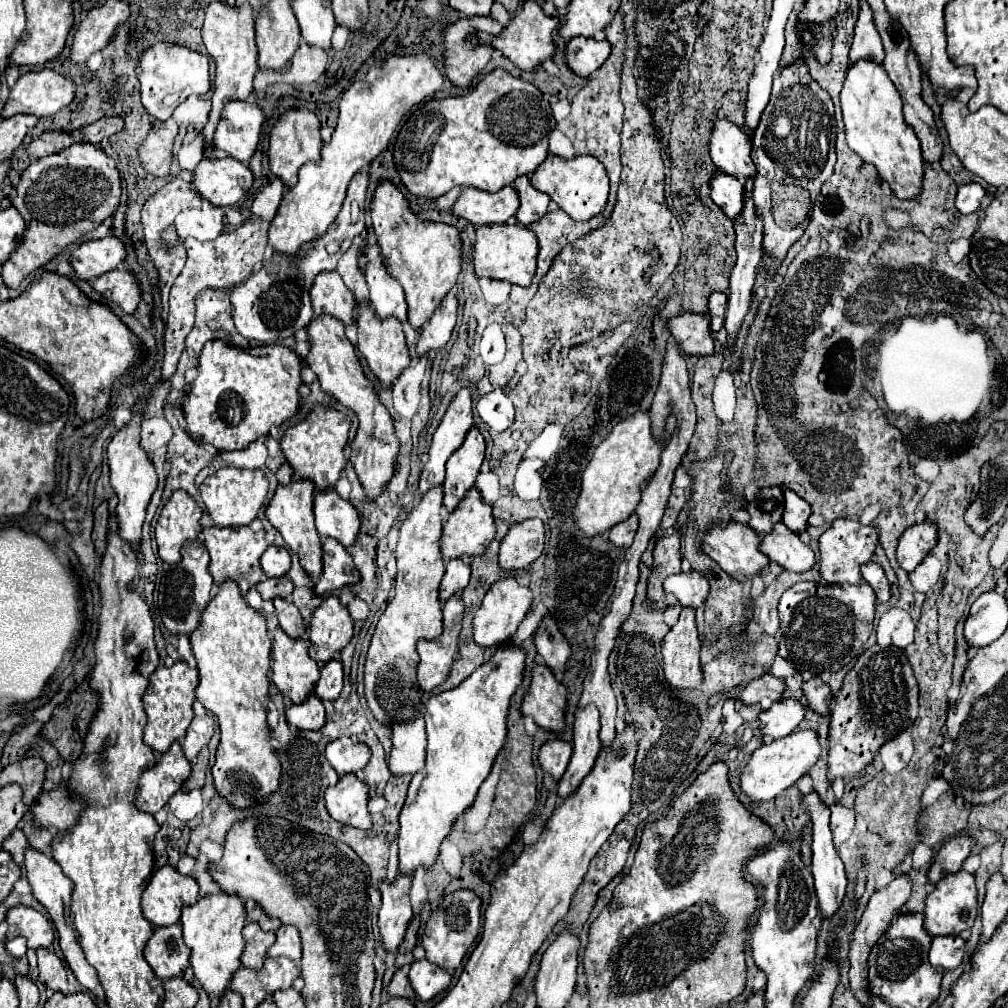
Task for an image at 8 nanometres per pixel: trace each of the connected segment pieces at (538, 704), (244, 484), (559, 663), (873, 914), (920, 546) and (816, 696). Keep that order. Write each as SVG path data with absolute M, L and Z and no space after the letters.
M537 664L533 668L533 680L527 696L523 698L521 712L525 716L531 716L539 728L559 734L565 730L565 708L565 686L555 680L553 672L547 666Z
M221 468L209 478L205 478L205 482L199 488L213 522L217 526L231 526L231 528L249 526L257 518L257 512L267 498L267 490L269 482L261 470L239 470L239 468Z
M547 618L541 622L537 634L535 634L535 646L539 656L543 656L545 664L555 672L563 674L567 670L569 658L571 658L571 646L567 638L559 632L553 618Z
M897 874L885 888L877 890L871 898L869 898L869 904L861 916L861 920L857 922L855 930L853 930L853 940L851 940L851 946L849 946L849 962L851 962L851 970L849 970L849 982L851 982L851 988L857 996L857 1000L861 1000L863 1006L869 1006L867 1002L867 956L873 948L873 944L887 932L893 916L901 910L901 906L909 900L911 896L911 888L913 888L913 882L909 880L907 874Z
M921 522L903 532L897 546L897 560L903 570L913 572L917 564L923 562L923 558L937 546L939 540L939 528L935 522Z
M813 676L803 684L803 694L809 702L809 708L819 712L819 714L829 714L829 704L831 704L831 688L825 684L819 676Z

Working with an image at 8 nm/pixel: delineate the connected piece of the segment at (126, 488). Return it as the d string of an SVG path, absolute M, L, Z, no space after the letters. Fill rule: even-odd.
M133 406L133 418L131 418L131 422L129 422L125 428L121 428L121 430L113 436L113 440L109 442L109 446L107 446L107 462L109 462L109 468L111 468L111 486L113 486L115 494L117 494L115 518L117 518L117 526L119 526L119 536L121 536L125 542L131 544L133 552L137 554L137 558L139 558L139 554L141 554L141 526L143 526L143 522L145 522L147 506L149 506L149 502L151 502L151 496L153 496L153 492L157 490L157 474L155 474L155 468L153 468L149 456L147 456L147 454L143 452L143 448L139 446L139 426L141 426L141 420L143 420L143 416L139 414L139 406Z

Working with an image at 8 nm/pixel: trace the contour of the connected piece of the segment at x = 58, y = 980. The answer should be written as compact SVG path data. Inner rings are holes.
M39 948L37 960L39 960L39 980L43 980L43 984L53 992L69 994L69 990L67 990L67 970L65 970L61 958L55 956L51 950Z

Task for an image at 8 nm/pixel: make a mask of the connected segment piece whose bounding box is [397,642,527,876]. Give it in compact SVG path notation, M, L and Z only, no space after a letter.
M513 642L497 648L489 662L479 666L457 688L433 696L425 708L427 764L409 784L399 822L399 872L415 874L417 868L433 868L441 842L451 834L455 820L475 802L477 790L487 778L497 752L507 736L509 698L525 678L525 650Z

